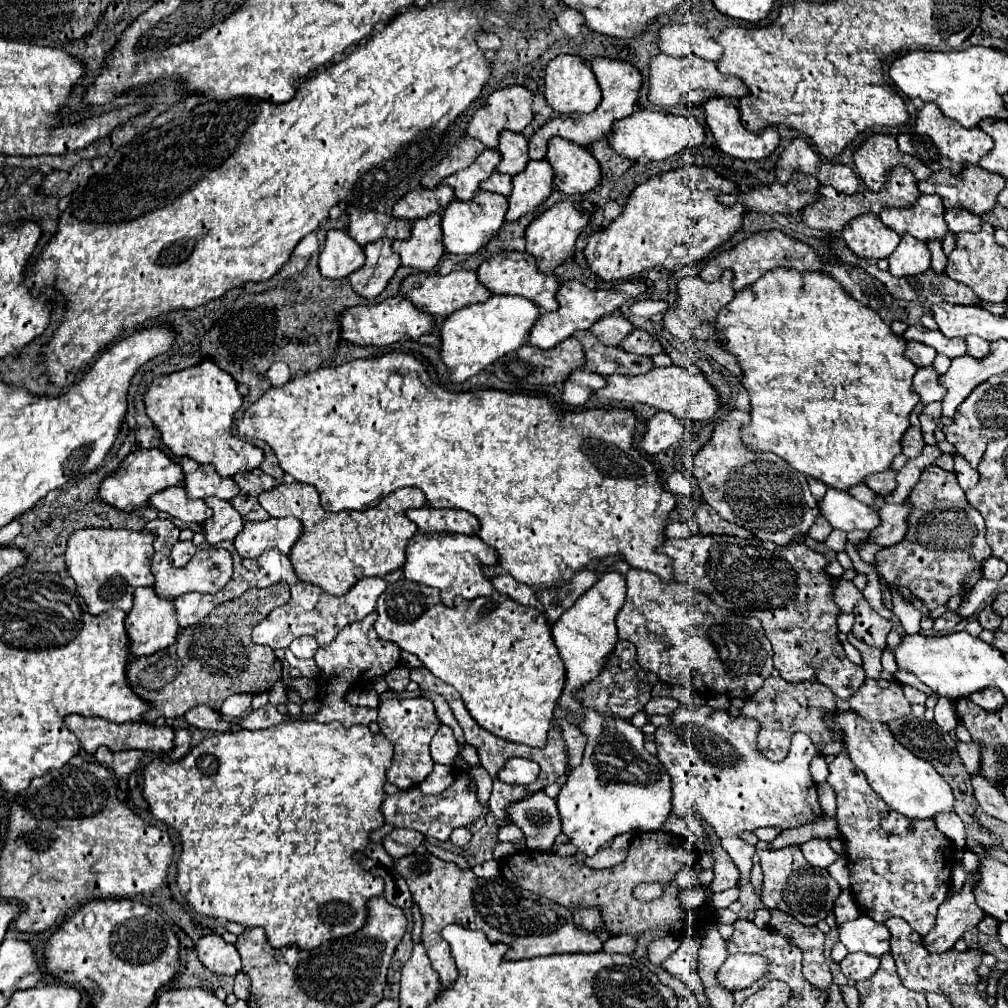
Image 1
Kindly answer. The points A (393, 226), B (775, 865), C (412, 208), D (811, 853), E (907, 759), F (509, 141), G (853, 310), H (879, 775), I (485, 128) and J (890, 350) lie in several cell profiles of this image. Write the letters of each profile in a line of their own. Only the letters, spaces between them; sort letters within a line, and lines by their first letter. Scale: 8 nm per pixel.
A
B
C
D
E H
F
G J
I

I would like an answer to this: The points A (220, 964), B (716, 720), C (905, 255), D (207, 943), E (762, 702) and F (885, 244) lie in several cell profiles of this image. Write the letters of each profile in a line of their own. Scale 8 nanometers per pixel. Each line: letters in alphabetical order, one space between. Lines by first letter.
A D
B
C
E
F

